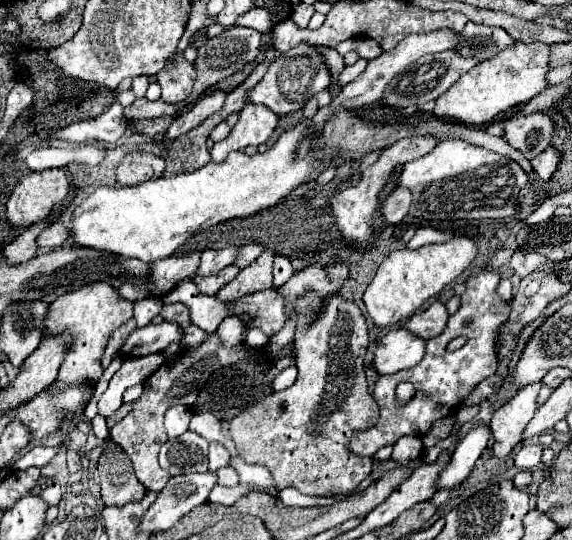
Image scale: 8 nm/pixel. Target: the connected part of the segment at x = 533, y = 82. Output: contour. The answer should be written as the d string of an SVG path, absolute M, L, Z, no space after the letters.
M516 42L508 46L506 50L498 52L494 58L484 60L478 64L478 68L472 68L462 76L454 88L442 94L442 98L436 100L434 114L438 118L446 120L458 120L462 124L488 124L494 120L500 112L506 112L508 108L514 108L518 104L526 104L540 92L544 92L550 82L546 78L550 70L550 46L544 42Z

